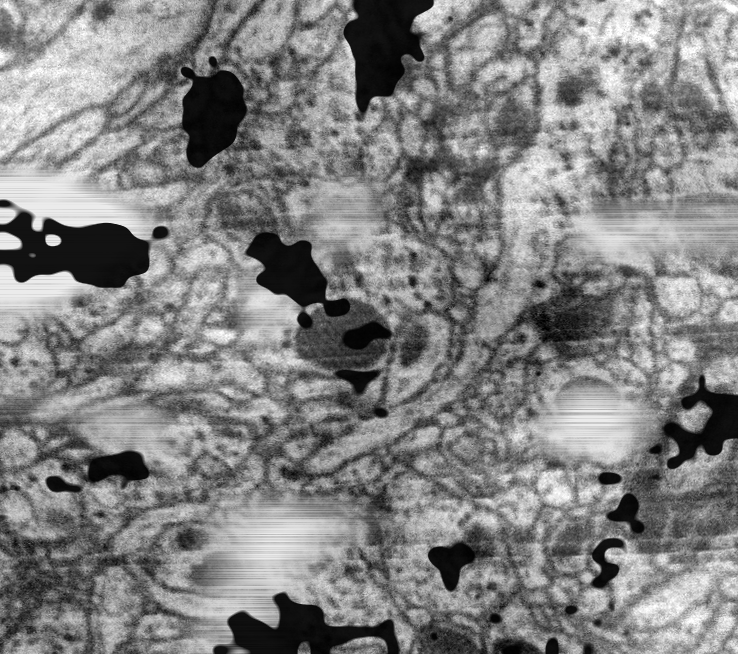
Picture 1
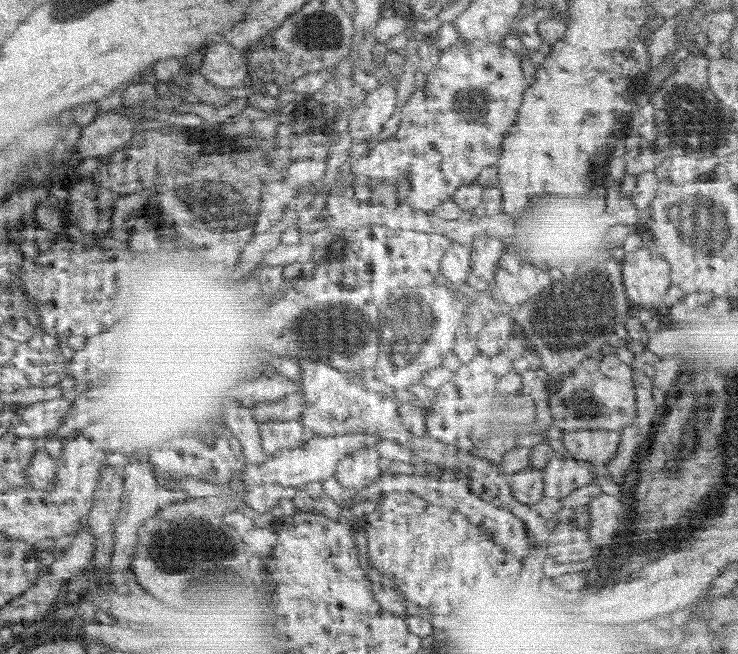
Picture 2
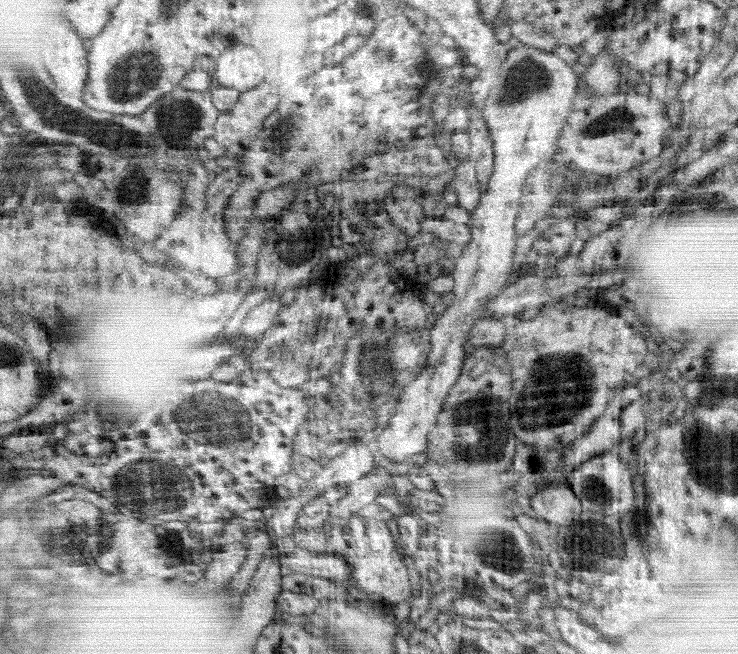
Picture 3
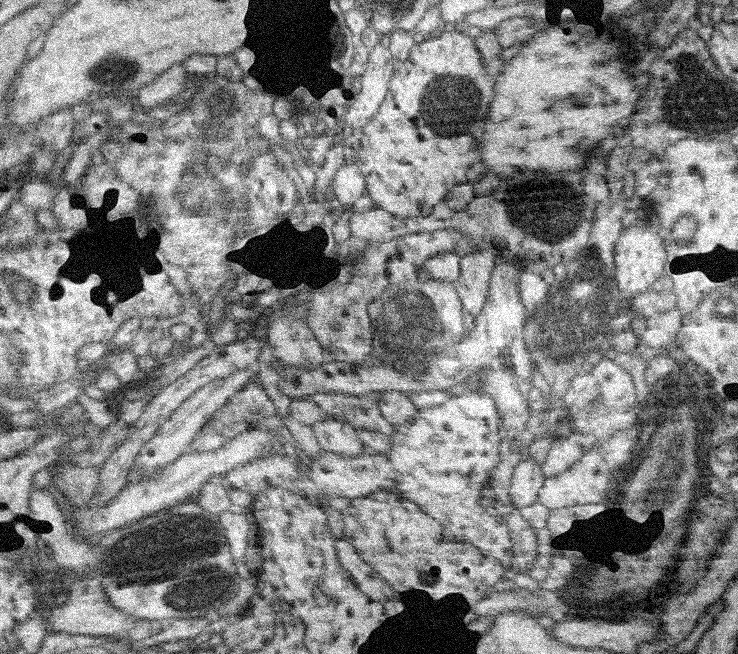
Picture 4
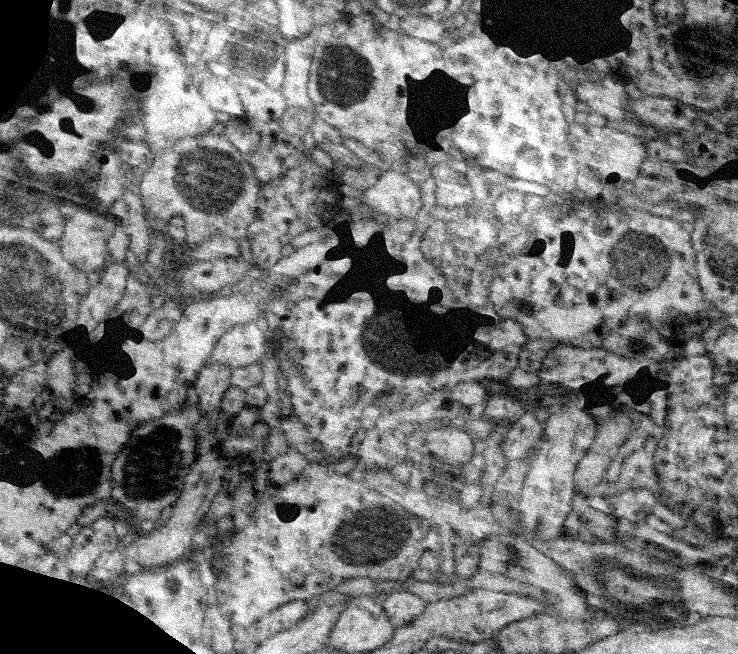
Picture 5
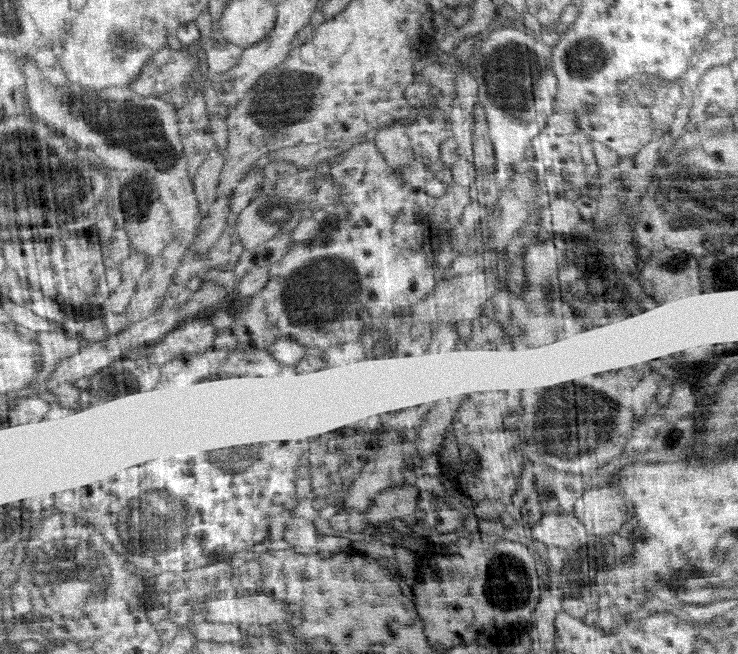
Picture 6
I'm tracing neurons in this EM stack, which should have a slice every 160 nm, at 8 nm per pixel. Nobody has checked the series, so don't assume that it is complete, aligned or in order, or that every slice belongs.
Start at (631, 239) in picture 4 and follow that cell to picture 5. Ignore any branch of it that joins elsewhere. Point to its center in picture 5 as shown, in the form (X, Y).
(81, 242)

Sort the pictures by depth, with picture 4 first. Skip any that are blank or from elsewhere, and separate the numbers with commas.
4, 2, 1, 5, 6, 3

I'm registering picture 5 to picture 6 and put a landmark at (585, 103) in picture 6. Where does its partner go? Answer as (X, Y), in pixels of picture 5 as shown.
(89, 432)

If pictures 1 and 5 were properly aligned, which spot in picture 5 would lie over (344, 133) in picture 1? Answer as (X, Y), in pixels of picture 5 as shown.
(310, 520)

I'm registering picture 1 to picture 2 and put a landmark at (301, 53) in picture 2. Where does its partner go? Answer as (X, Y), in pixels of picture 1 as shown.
(299, 64)

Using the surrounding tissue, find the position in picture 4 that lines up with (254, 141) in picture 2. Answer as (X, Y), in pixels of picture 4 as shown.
(275, 142)

